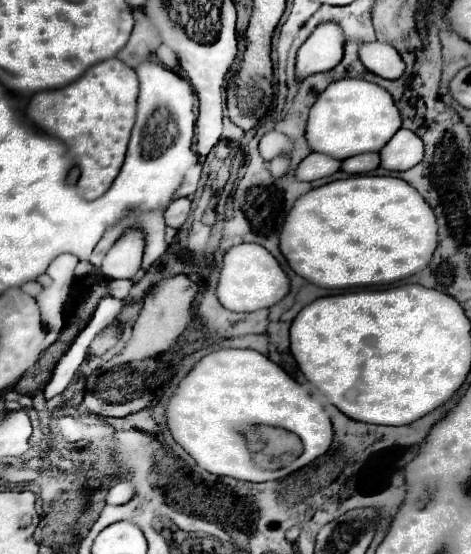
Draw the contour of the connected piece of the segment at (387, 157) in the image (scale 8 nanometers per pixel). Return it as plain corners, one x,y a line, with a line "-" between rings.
400,128
392,140
380,150
382,168
400,172
414,168
424,158
424,142
410,130

